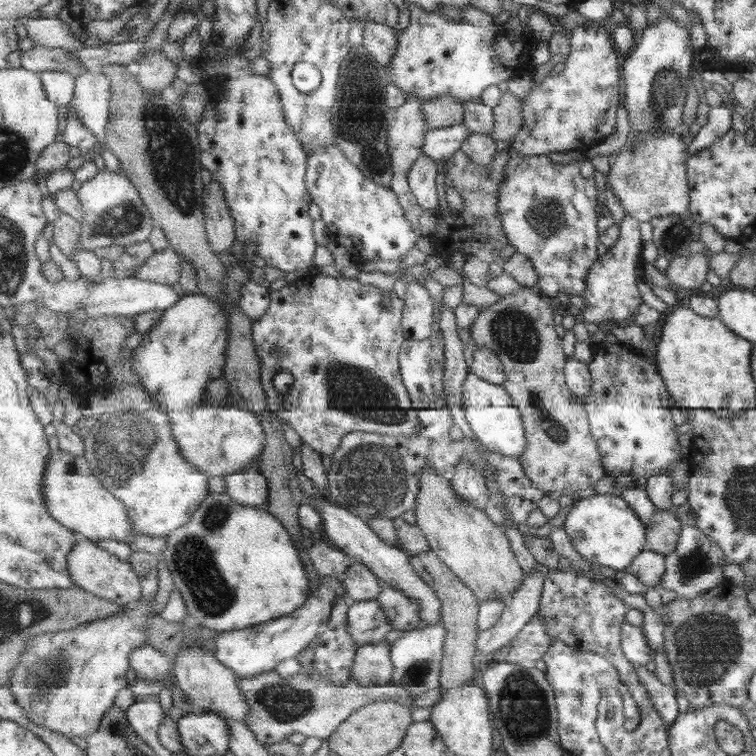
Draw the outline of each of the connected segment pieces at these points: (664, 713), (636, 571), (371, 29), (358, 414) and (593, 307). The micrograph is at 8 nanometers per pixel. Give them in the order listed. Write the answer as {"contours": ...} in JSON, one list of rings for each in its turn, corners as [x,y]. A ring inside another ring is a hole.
{"contours":[[[[642,668],[639,673],[639,682],[647,691],[649,700],[657,714],[663,719],[666,730],[677,716],[677,705],[675,688],[664,685],[652,672]]],[[[645,548],[634,556],[633,562],[625,570],[647,589],[656,589],[657,586],[660,586],[660,580],[664,573],[664,556]]],[[[367,21],[364,28],[363,46],[385,68],[390,68],[390,62],[399,50],[399,29],[372,21]]],[[[314,274],[313,278],[305,278],[305,280],[291,281],[288,285],[274,290],[272,293],[272,301],[267,312],[259,318],[254,320],[252,332],[254,335],[254,343],[258,349],[258,356],[262,357],[262,387],[266,392],[266,399],[268,402],[268,410],[275,414],[279,419],[284,419],[290,422],[290,427],[296,431],[304,444],[314,448],[316,452],[321,455],[333,457],[338,451],[342,438],[350,432],[363,431],[379,433],[382,435],[391,436],[406,436],[416,435],[421,421],[419,420],[419,413],[416,407],[413,406],[413,401],[410,392],[407,390],[406,384],[402,379],[402,367],[400,364],[400,352],[402,344],[406,342],[406,335],[403,332],[402,322],[404,319],[404,308],[406,302],[399,298],[392,290],[390,292],[390,302],[387,302],[387,296],[381,288],[369,284],[361,284],[356,277],[347,279],[343,276],[339,278]],[[279,372],[288,372],[294,378],[293,384],[289,388],[289,392],[280,394],[273,384],[273,378]]],[[[624,212],[623,218],[618,224],[617,242],[608,248],[603,256],[599,256],[598,261],[591,266],[587,275],[585,290],[581,294],[586,304],[582,311],[582,322],[584,324],[628,319],[635,314],[636,308],[642,303],[635,282],[635,268],[641,270],[643,243],[638,223],[632,216]]]]}

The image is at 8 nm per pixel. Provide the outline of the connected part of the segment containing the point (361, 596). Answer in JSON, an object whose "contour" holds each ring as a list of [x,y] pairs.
{"contour":[[[354,562],[341,576],[347,589],[347,599],[351,602],[376,600],[381,592],[389,586],[388,582],[379,578],[368,566]]]}

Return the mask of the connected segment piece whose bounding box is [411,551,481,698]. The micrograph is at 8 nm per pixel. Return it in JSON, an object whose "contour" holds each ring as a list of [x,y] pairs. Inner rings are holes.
{"contour":[[[427,551],[411,555],[411,559],[417,565],[421,565],[432,577],[432,584],[439,599],[443,602],[442,622],[447,631],[444,659],[442,662],[442,675],[440,678],[440,695],[442,696],[453,687],[469,685],[473,674],[475,674],[476,640],[480,631],[478,630],[478,616],[481,607],[479,599],[475,597],[473,590],[467,587],[460,578],[433,552]]]}

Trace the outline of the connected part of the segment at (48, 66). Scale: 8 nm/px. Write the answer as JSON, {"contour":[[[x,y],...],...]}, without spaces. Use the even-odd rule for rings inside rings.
{"contour":[[[33,46],[23,52],[22,67],[33,72],[46,70],[67,71],[75,78],[89,69],[75,57],[75,52],[61,48],[42,48]]]}

